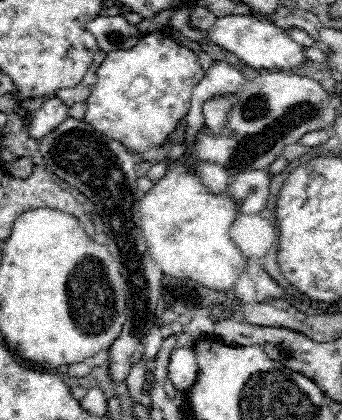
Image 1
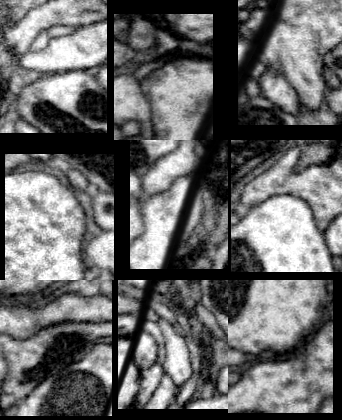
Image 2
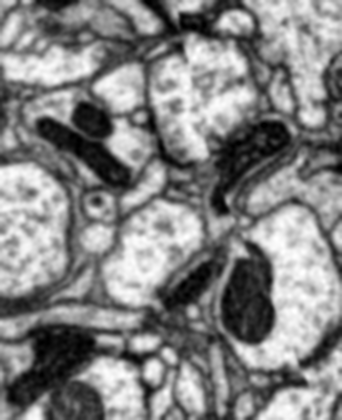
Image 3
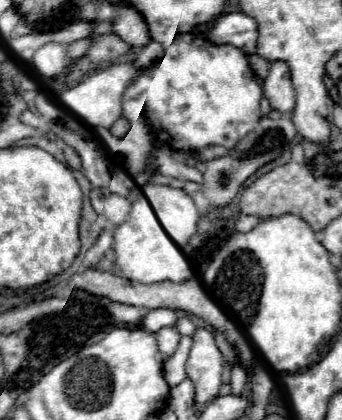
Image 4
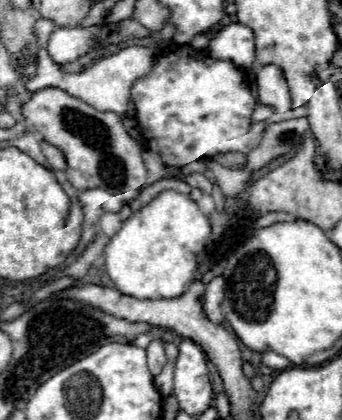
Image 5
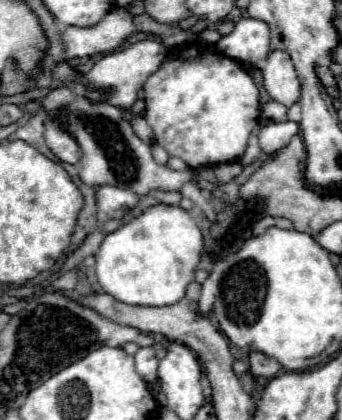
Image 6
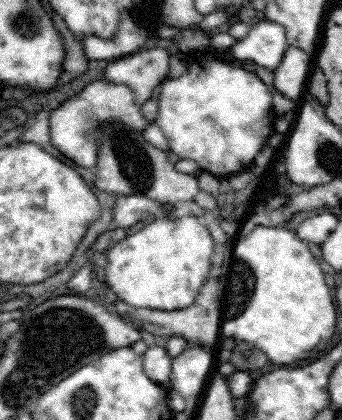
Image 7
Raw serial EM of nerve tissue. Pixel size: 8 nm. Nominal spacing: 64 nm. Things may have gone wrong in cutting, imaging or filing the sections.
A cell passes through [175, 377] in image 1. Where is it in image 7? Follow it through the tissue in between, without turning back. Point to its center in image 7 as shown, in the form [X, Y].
[157, 361]

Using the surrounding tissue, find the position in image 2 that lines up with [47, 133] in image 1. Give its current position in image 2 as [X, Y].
[287, 112]

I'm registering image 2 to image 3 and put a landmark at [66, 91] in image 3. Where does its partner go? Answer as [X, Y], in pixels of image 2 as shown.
[68, 79]

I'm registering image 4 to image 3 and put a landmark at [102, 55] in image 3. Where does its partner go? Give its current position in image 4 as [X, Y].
[78, 68]

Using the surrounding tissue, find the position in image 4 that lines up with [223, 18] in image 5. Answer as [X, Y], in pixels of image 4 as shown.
[228, 8]

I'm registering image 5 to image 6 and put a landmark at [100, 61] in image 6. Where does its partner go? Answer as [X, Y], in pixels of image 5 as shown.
[91, 66]

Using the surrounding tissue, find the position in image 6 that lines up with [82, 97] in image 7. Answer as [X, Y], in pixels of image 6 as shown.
[73, 94]

